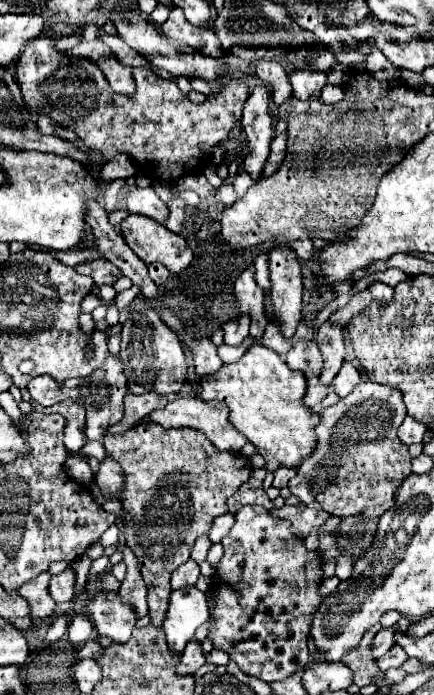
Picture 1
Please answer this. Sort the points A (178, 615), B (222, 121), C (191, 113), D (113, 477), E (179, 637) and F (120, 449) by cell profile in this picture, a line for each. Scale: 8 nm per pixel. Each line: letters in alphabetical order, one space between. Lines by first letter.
A E
B C
D
F

